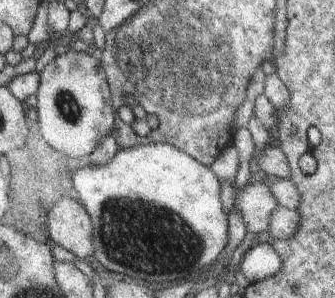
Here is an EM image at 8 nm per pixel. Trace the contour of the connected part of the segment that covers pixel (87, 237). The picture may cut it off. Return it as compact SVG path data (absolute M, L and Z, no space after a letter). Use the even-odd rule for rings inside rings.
M61 197L43 217L48 221L46 236L50 244L58 244L80 259L87 260L94 253L93 225L79 200Z

